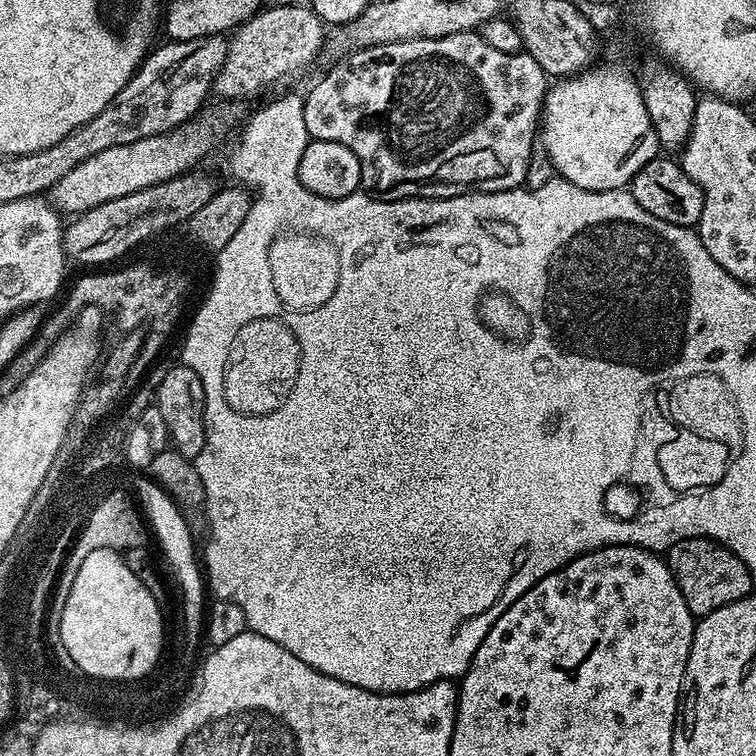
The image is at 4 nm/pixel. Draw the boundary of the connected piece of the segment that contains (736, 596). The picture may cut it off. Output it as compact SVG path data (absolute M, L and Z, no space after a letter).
M705 536L678 542L668 549L666 563L674 582L678 582L678 590L682 590L682 598L686 598L686 606L696 618L722 606L730 606L730 602L746 599L754 588L750 569L742 562L742 558L735 556L725 544L707 540Z

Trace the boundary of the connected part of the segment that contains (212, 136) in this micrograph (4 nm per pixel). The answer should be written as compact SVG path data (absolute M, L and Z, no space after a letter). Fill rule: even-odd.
M201 111L182 126L150 138L142 138L126 146L112 146L94 154L86 162L80 162L70 174L58 178L50 189L50 203L61 214L83 214L102 202L146 190L146 186L158 186L176 176L193 171L192 168L203 156L212 152L212 147L228 132L228 116L224 112Z

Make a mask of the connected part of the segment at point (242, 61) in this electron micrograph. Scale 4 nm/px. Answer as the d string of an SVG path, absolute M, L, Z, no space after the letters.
M280 4L277 8L267 8L257 12L231 33L224 65L216 76L215 95L225 96L228 100L256 96L266 91L271 84L287 76L298 75L303 68L310 67L319 58L324 48L326 25L318 18L318 14L312 12L311 7Z

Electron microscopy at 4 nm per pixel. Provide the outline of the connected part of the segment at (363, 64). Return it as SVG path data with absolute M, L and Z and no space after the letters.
M475 31L459 32L443 36L440 40L395 40L389 44L375 44L369 48L358 48L347 53L341 64L336 64L304 96L304 117L306 130L313 140L342 142L346 150L354 150L360 167L360 188L369 194L379 194L385 200L441 200L460 196L481 186L485 192L505 192L519 188L527 178L527 167L534 157L532 147L538 144L538 129L542 124L544 95L550 87L549 77L545 76L542 66L534 62L528 53L521 50L514 54L502 54L486 42Z

